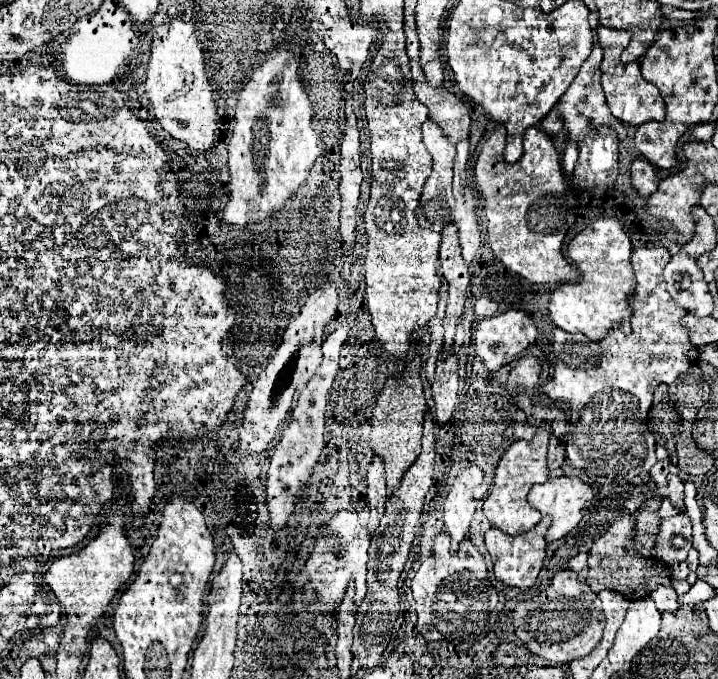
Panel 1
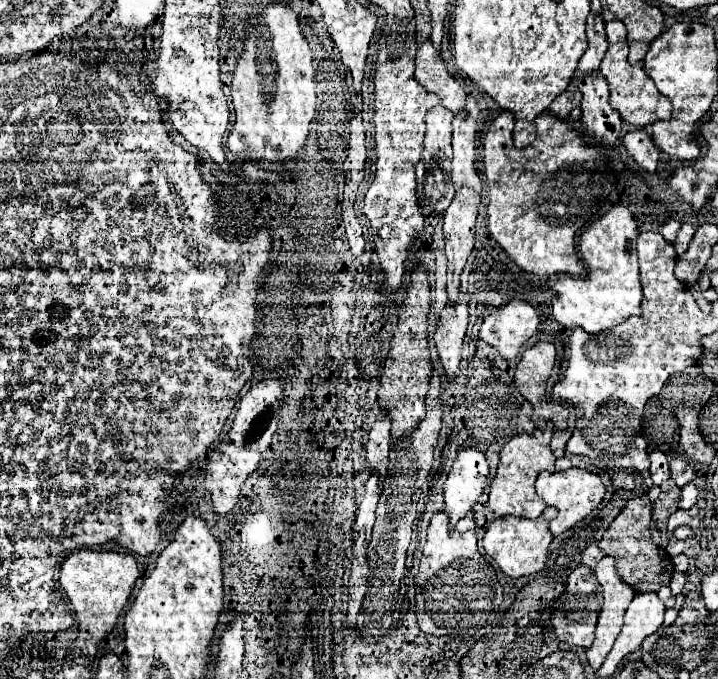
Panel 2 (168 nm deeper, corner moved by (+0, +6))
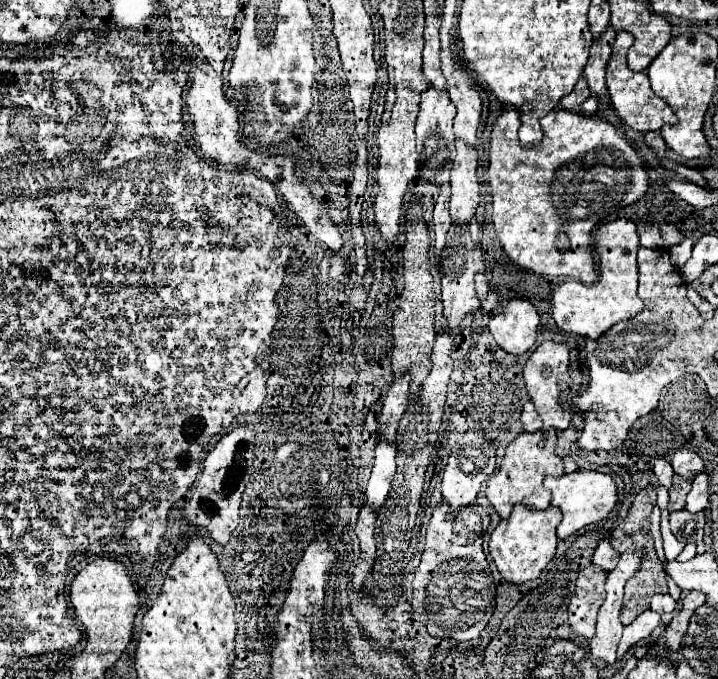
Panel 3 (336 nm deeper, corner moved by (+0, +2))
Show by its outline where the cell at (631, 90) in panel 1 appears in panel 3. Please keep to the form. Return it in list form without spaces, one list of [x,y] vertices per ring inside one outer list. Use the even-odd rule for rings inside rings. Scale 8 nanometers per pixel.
[[[617,32],[615,44],[613,44],[613,54],[607,62],[607,92],[611,96],[611,104],[615,108],[615,112],[621,116],[621,120],[631,126],[633,130],[639,132],[649,132],[649,130],[661,130],[666,124],[676,124],[677,116],[667,102],[663,98],[659,98],[651,86],[649,86],[649,78],[645,74],[633,72],[627,66],[627,50],[633,44],[633,34],[629,32]]]

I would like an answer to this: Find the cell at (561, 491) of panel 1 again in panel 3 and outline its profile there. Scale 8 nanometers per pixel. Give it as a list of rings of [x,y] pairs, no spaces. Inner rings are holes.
[[[579,470],[579,472],[573,472],[573,474],[563,474],[559,478],[547,476],[545,486],[553,492],[551,506],[561,508],[561,512],[563,512],[563,520],[557,526],[559,538],[567,538],[567,536],[575,534],[577,530],[585,528],[587,524],[605,520],[617,504],[617,484],[615,484],[615,480],[609,474],[601,474],[601,472],[595,472],[595,470]]]

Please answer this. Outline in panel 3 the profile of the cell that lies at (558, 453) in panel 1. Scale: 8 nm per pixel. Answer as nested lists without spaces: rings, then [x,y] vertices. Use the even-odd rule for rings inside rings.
[[[570,425],[561,433],[559,432],[555,452],[557,452],[559,456],[567,456],[567,454],[571,454],[571,447],[580,436],[581,432],[573,425]]]

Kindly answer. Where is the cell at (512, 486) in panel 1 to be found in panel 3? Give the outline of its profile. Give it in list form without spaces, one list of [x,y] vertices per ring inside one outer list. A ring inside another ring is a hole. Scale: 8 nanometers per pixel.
[[[521,432],[505,450],[499,472],[495,472],[487,482],[487,498],[501,518],[509,518],[515,504],[525,504],[537,510],[545,510],[551,504],[551,492],[543,488],[547,474],[563,476],[563,460],[555,454],[555,432]]]

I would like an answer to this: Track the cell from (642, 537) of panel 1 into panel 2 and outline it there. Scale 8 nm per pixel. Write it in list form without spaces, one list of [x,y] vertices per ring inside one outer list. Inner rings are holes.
[[[667,480],[663,482],[661,486],[661,494],[659,498],[653,502],[653,518],[651,518],[651,530],[657,530],[657,532],[667,532],[667,518],[671,512],[675,512],[679,506],[677,506],[677,500],[679,500],[679,488],[675,486],[673,480]]]

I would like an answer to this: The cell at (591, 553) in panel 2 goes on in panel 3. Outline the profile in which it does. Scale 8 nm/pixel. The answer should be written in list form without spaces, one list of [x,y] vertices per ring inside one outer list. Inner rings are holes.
[[[605,538],[605,540],[599,542],[599,546],[597,546],[595,554],[593,554],[593,564],[597,564],[597,566],[601,566],[603,570],[611,572],[611,570],[615,570],[615,564],[619,562],[619,556],[621,556],[621,554],[615,552],[613,546],[609,544],[609,540]]]

